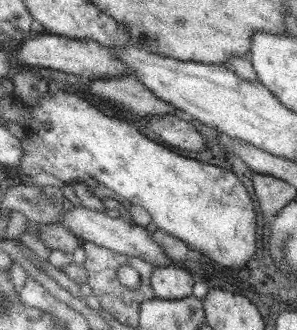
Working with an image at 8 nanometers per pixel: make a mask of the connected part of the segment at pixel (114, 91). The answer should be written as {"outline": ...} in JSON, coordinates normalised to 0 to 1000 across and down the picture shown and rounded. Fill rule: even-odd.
{"outline":[[[357,230],[306,239],[310,282],[364,300],[391,318],[418,318],[424,333],[458,342],[481,364],[515,348],[596,342],[596,327],[576,312],[519,288],[465,239],[444,230]]]}

